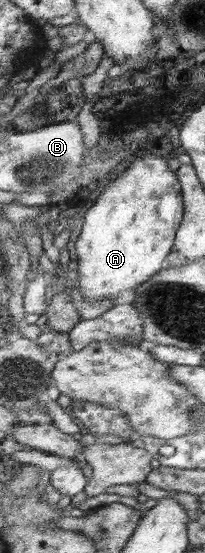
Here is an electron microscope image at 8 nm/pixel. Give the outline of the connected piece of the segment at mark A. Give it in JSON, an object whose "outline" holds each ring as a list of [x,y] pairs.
{"outline":[[[145,154],[137,158],[128,169],[111,181],[100,193],[94,204],[84,214],[82,232],[76,241],[79,287],[87,301],[95,303],[105,299],[118,300],[123,291],[151,280],[163,269],[171,266],[169,258],[174,250],[176,236],[182,226],[185,203],[183,189],[177,172],[169,168],[169,162],[159,154]]]}

